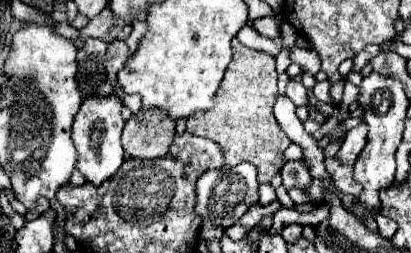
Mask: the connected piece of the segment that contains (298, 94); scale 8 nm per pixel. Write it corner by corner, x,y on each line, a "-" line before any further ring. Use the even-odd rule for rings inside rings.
288,82
288,86
286,86
286,96
288,96
296,106
304,106
304,104
308,102
306,88
304,88
304,84
300,84
300,82

